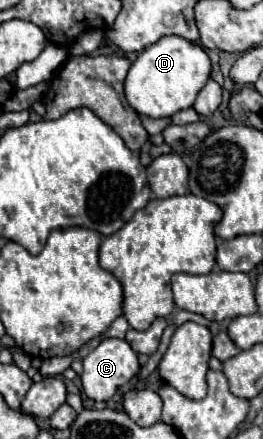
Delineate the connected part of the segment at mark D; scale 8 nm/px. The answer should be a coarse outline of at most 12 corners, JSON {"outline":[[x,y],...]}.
{"outline":[[160,37],[132,63],[126,101],[152,119],[194,105],[206,51]]}

